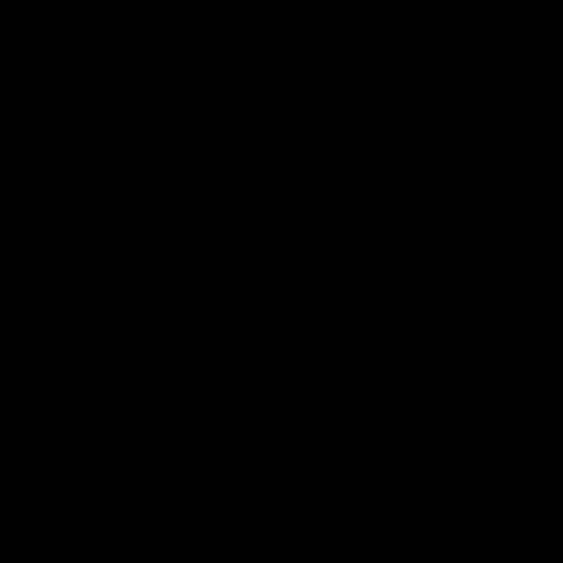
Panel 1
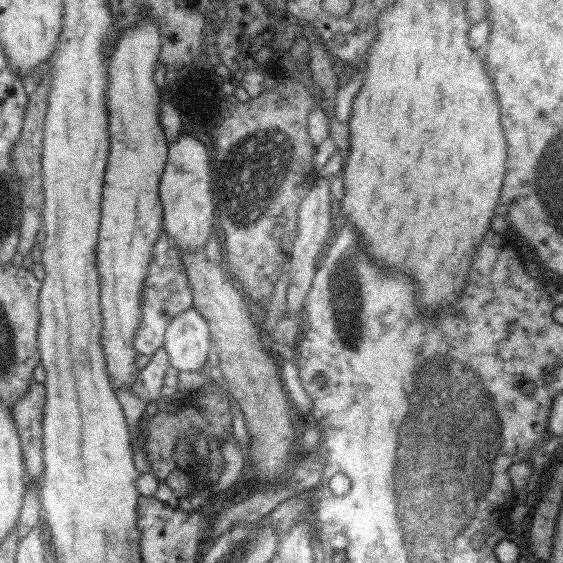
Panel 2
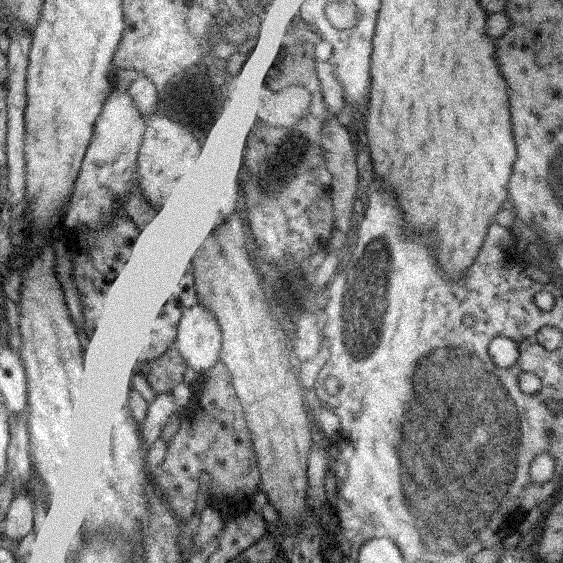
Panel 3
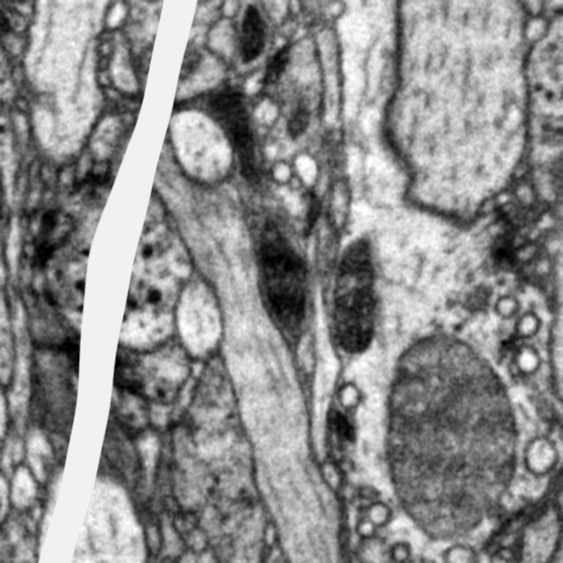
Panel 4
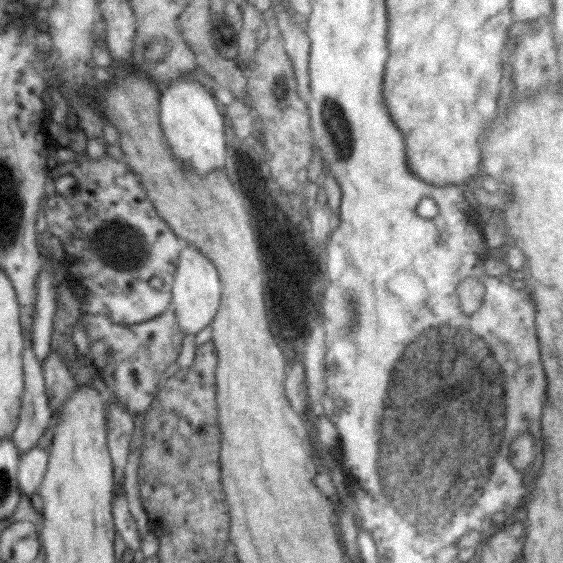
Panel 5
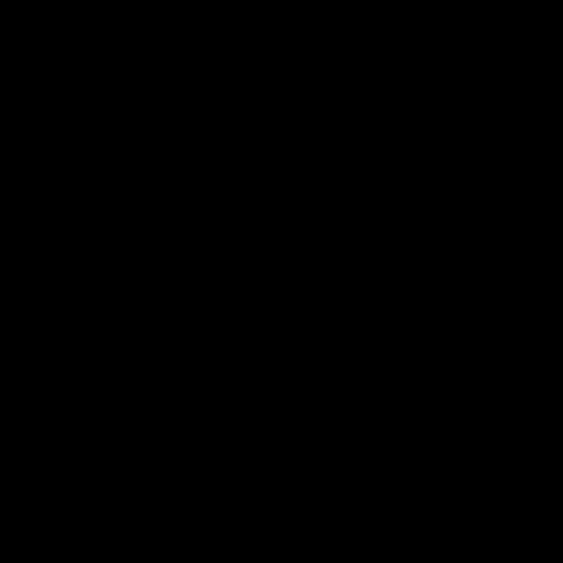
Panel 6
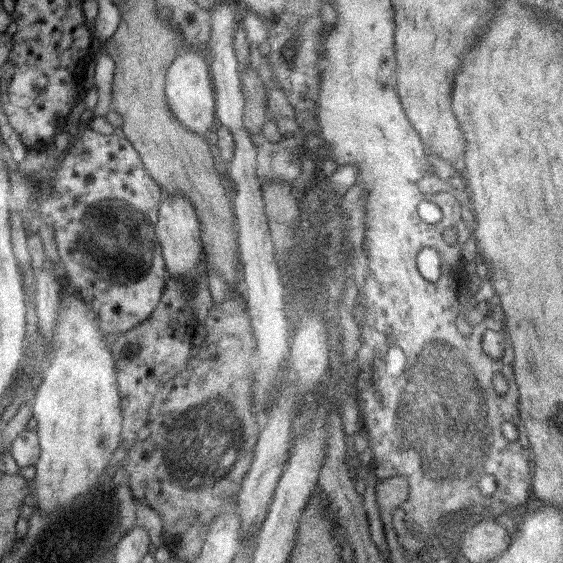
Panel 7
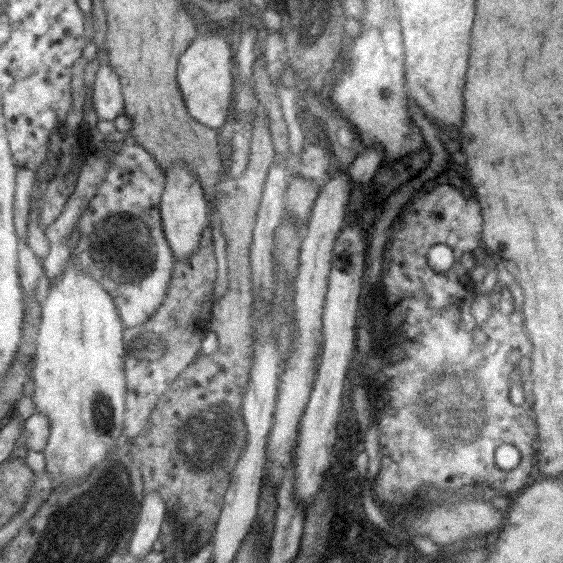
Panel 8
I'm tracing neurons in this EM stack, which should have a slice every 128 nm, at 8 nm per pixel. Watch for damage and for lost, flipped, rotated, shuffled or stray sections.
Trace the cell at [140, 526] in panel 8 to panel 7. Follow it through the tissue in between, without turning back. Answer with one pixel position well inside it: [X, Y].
[130, 551]

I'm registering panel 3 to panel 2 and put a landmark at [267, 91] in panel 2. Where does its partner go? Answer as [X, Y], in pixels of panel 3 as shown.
[279, 96]

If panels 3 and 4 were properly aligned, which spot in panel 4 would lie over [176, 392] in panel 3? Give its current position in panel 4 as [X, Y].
[179, 394]

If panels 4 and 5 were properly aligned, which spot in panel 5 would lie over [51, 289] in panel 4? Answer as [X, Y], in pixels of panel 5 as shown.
[83, 283]

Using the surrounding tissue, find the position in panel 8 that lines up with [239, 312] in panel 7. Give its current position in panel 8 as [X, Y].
[237, 318]

